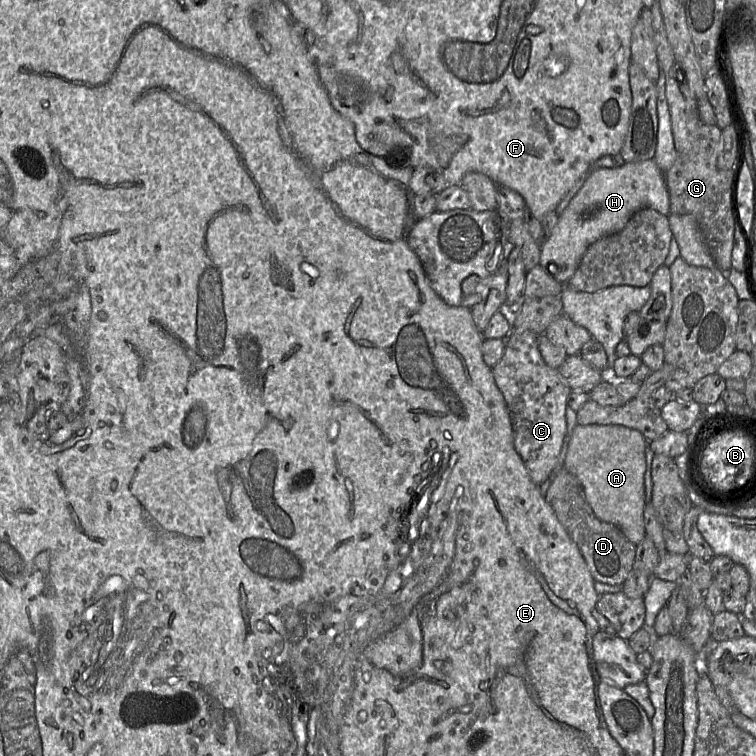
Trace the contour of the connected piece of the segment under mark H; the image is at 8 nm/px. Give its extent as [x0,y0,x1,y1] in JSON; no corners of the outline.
[539,158,671,283]

